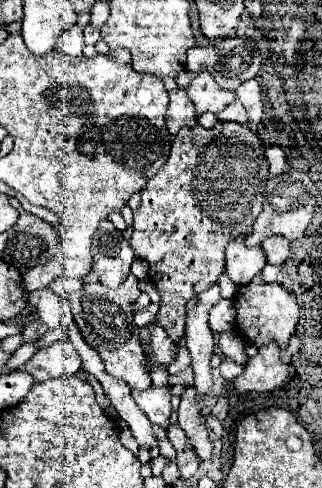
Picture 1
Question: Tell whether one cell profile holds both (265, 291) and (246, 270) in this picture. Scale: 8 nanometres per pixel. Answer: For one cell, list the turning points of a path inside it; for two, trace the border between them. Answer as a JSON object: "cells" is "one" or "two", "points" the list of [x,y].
{"cells":"two","points":[[238,287],[250,284],[251,280],[255,279],[255,276],[260,275]]}

